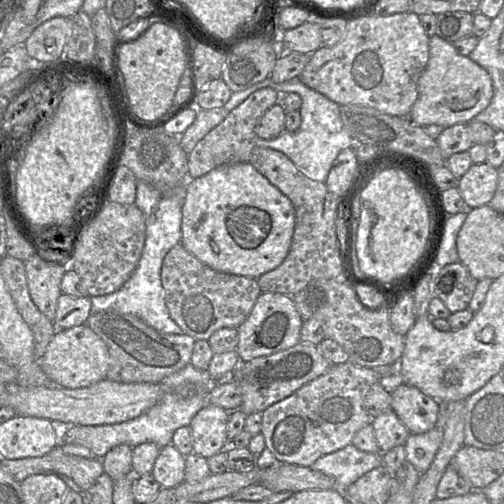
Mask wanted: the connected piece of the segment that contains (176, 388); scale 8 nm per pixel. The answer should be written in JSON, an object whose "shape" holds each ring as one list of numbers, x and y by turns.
{"shape":[[188,363,181,370,165,377,160,383,170,388,164,398,155,406,137,418,118,424,69,426,65,434,65,443,83,445,91,450,94,458,104,458,106,453,115,446,125,444,132,448,153,442,160,448,172,443,174,432,183,426,190,426,192,418,207,405,207,396,212,384,208,370,199,370]]}

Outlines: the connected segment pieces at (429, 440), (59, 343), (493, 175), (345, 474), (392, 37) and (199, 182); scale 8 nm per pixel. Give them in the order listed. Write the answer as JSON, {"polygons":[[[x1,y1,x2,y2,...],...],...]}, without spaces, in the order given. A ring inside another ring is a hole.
{"polygons":[[[442,425,423,434,409,434,404,443,406,461,409,461,419,475,424,474,432,464,441,445,443,436]],[[87,325,57,330,39,364,51,383,69,389,91,386,106,379,109,352,105,342]],[[488,163,472,164,459,178,458,190,468,208,488,205,498,185,498,168]],[[352,443,348,444,344,448,337,450,335,452,323,455,319,457,312,465,309,467,318,470,322,473,325,473,329,476,332,476,337,483,337,489,330,489,330,490,338,490,341,491,345,494,346,489,355,481,357,481,360,477,362,477,364,474,367,472,371,471,372,469,383,465,383,453,378,452,378,453,369,453,369,452,364,452,356,448]],[[408,11,388,16,374,14,368,17,358,18,347,22,345,37,338,44,333,47,322,46,310,55,310,61,302,71,299,78,306,86,325,95,327,98,339,105,354,104,368,106,389,115,408,117,412,106,418,97,418,80,429,59,429,39,430,37,426,34,419,15,414,12]],[[250,162,223,164,185,183,181,243,216,271,257,279,277,268,290,250,294,228,292,202]]]}

